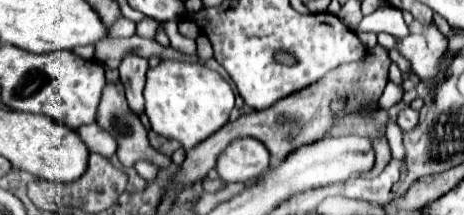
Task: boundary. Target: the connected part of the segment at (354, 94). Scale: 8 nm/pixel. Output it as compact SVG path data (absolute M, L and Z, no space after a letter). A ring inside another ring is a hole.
M377 45L377 47L369 49L367 61L363 61L363 65L359 65L359 63L339 65L337 69L327 73L327 77L323 77L323 81L309 85L307 89L301 89L299 93L293 93L291 97L285 97L283 101L275 103L271 109L253 111L249 115L239 117L233 123L227 123L223 129L219 129L219 133L213 133L207 141L203 141L203 145L197 145L195 149L187 151L187 159L183 163L183 171L181 171L181 181L193 183L195 179L205 177L215 167L219 155L235 139L241 139L241 137L259 139L261 143L265 143L265 147L271 151L271 157L277 161L287 157L287 149L295 149L295 145L317 141L319 137L325 135L325 131L331 127L331 121L333 121L331 111L329 111L329 101L339 99L339 97L349 97L347 113L351 113L351 105L355 105L355 101L377 101L387 85L389 65L391 65L391 59L389 59L387 51Z

